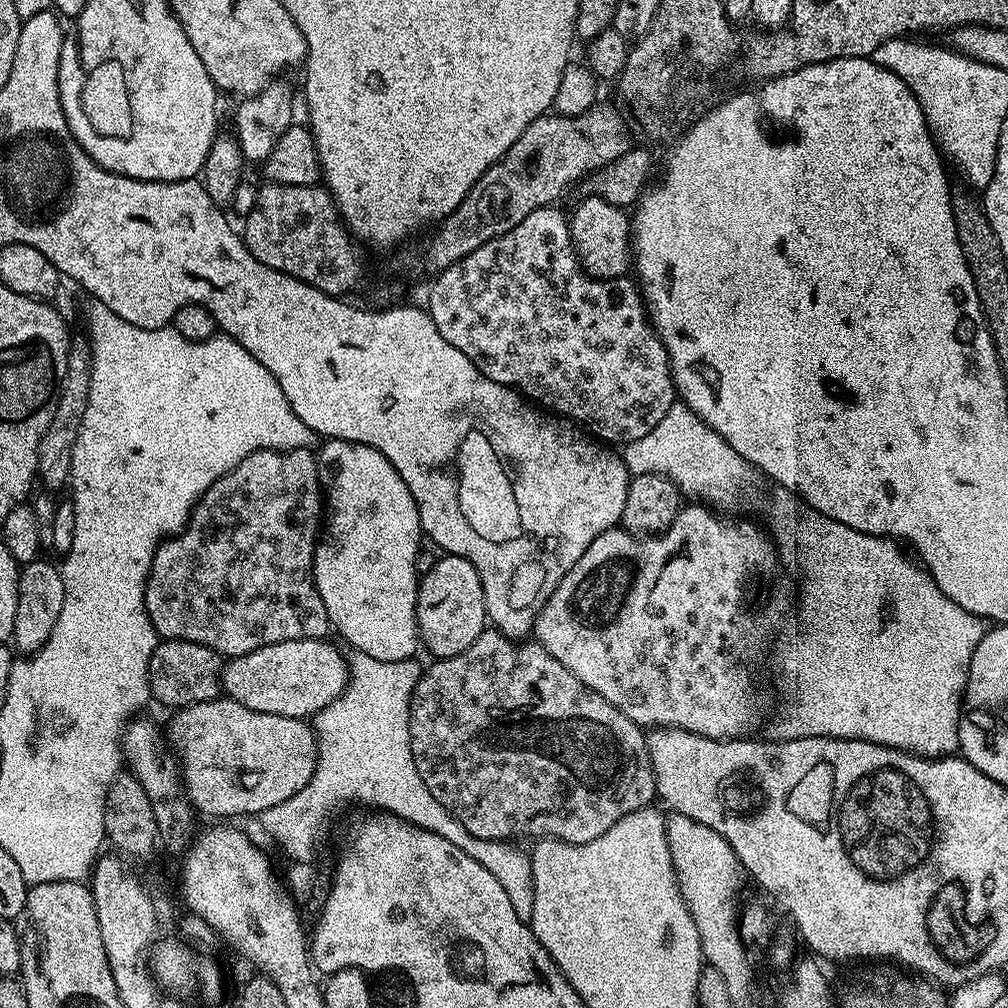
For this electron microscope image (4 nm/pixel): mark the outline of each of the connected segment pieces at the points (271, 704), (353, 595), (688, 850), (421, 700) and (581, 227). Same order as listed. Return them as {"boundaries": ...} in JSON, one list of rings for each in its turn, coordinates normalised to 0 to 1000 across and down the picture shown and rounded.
{"boundaries":[[[[294,634],[231,651],[220,663],[220,687],[248,704],[278,711],[311,711],[341,687],[347,661],[325,635]]],[[[322,436],[316,444],[313,467],[317,470],[317,483],[323,497],[323,527],[313,541],[310,572],[323,601],[326,620],[332,626],[334,623],[338,633],[350,639],[353,647],[367,649],[367,653],[375,653],[375,657],[408,655],[414,650],[413,643],[418,642],[413,626],[413,551],[417,548],[419,529],[411,490],[407,490],[403,478],[399,478],[399,470],[365,440]]],[[[667,808],[662,814],[661,831],[671,864],[671,877],[688,911],[688,919],[692,919],[699,957],[705,952],[744,952],[743,941],[734,929],[732,897],[730,901],[730,888],[734,885],[734,876],[740,873],[740,866],[724,835],[704,823],[704,819],[688,815],[688,812]]],[[[482,625],[474,629],[467,641],[458,645],[458,649],[430,654],[430,659],[418,666],[407,696],[407,744],[411,748],[411,760],[415,760],[415,768],[419,768],[419,776],[423,776],[427,788],[431,788],[431,792],[435,792],[435,796],[438,796],[438,800],[442,800],[442,804],[446,804],[446,808],[450,808],[450,812],[454,812],[454,815],[470,827],[470,831],[504,835],[512,831],[508,829],[532,829],[563,837],[589,835],[589,831],[601,827],[613,812],[621,812],[621,808],[629,804],[644,801],[652,793],[643,735],[629,715],[601,696],[597,688],[585,685],[585,681],[577,678],[568,667],[562,665],[550,649],[546,649],[535,637],[524,638],[508,635],[491,625]]],[[[594,192],[583,194],[568,210],[565,210],[563,227],[567,233],[567,243],[571,245],[571,255],[575,264],[592,278],[609,278],[629,262],[629,238],[625,233],[627,220],[618,205],[607,203]]]]}

